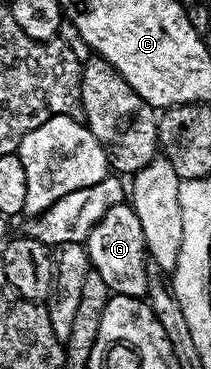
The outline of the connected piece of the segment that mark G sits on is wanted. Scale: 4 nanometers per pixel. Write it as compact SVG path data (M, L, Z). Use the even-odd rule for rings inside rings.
M122 202L111 206L84 240L92 271L103 277L110 293L119 296L144 297L147 293L147 253L143 242L143 226L135 214L132 203Z

